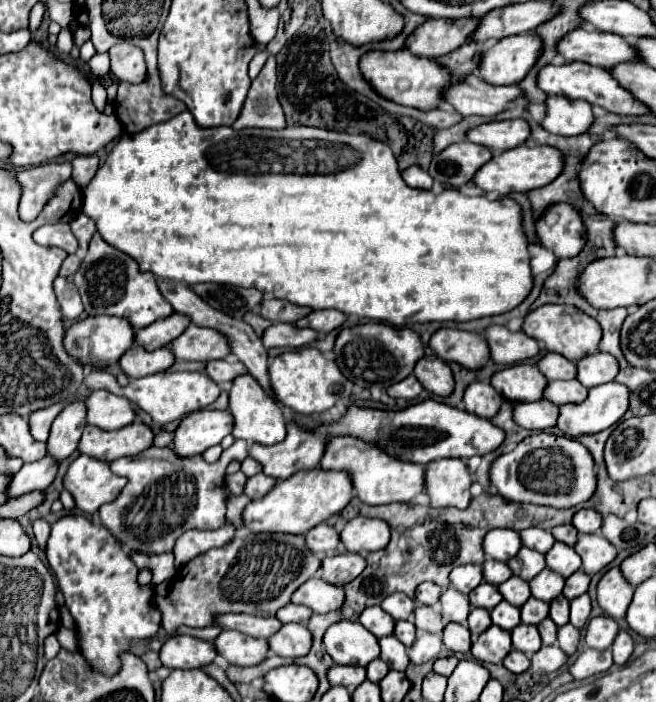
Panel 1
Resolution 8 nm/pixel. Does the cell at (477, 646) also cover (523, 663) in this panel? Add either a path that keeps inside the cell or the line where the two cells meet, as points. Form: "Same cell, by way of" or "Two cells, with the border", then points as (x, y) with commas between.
Two cells, with the border (503, 663), (504, 659), (506, 658), (506, 655), (508, 655), (508, 653), (510, 653), (510, 651), (513, 650)

